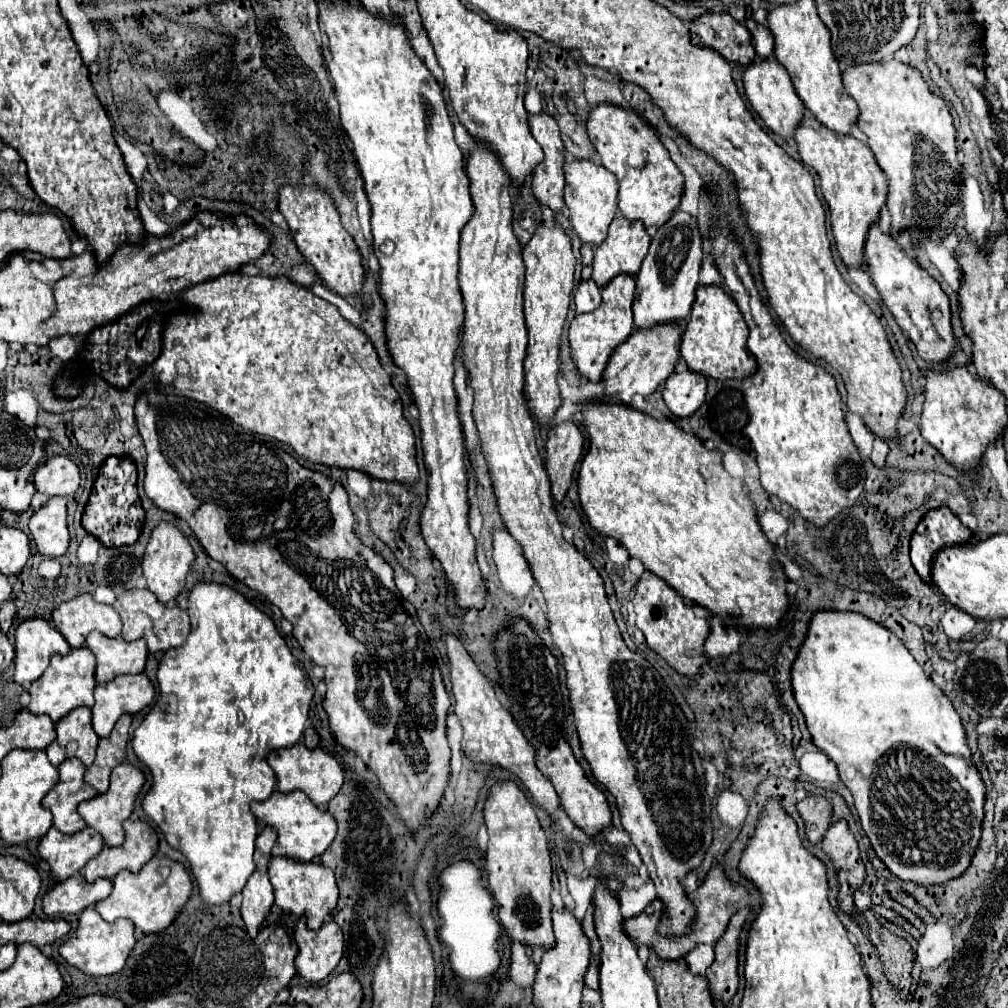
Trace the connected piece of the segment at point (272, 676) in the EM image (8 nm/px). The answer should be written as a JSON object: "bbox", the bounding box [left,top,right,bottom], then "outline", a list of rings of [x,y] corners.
{"bbox":[131,580,315,906],"outline":[[[201,580],[191,588],[187,612],[189,612],[189,618],[191,618],[191,634],[187,636],[187,640],[181,646],[171,648],[163,654],[163,658],[159,662],[159,670],[157,670],[159,698],[157,698],[155,706],[147,712],[141,726],[135,730],[131,744],[133,744],[133,750],[135,750],[137,758],[151,770],[151,776],[153,776],[153,786],[147,792],[147,796],[143,798],[143,810],[163,830],[165,840],[173,848],[177,848],[185,854],[185,858],[191,864],[191,872],[193,872],[195,880],[199,880],[201,898],[205,900],[207,906],[211,906],[211,904],[223,904],[233,894],[241,892],[247,878],[255,870],[253,848],[255,848],[255,838],[257,838],[257,820],[255,820],[249,804],[253,800],[269,798],[271,792],[275,790],[275,772],[267,764],[267,754],[275,746],[277,748],[287,748],[287,746],[293,746],[295,742],[299,742],[303,738],[305,722],[309,718],[309,704],[311,704],[311,698],[313,698],[315,690],[313,690],[309,678],[305,676],[305,672],[297,666],[289,646],[285,644],[283,636],[277,632],[273,620],[267,614],[263,614],[261,610],[257,610],[241,592],[237,592],[237,590],[233,590],[225,584],[215,584],[215,582]]]}

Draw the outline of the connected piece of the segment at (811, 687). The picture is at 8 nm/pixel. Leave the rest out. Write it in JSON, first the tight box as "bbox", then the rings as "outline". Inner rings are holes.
{"bbox":[791,612,987,886],"outline":[[[817,612],[809,624],[807,640],[803,642],[803,646],[797,654],[791,676],[793,676],[795,700],[801,708],[801,712],[805,714],[807,728],[813,736],[813,744],[837,764],[841,782],[853,794],[861,826],[863,826],[875,854],[887,866],[887,870],[899,880],[907,880],[907,882],[921,884],[921,886],[941,886],[941,884],[949,882],[951,878],[959,878],[961,874],[965,874],[965,870],[971,866],[971,858],[975,856],[975,850],[981,840],[983,806],[985,806],[985,798],[987,798],[985,782],[981,780],[981,774],[979,774],[977,766],[973,764],[961,718],[955,712],[951,700],[923,672],[923,668],[911,656],[911,652],[903,646],[903,642],[893,632],[887,632],[881,624],[875,624],[873,620],[867,620],[867,618],[859,616],[857,612]]]}

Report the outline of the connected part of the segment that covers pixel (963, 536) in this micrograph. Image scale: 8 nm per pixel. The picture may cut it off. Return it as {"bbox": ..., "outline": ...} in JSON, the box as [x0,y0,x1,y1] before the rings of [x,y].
{"bbox":[911,506,971,582],"outline":[[[939,506],[929,510],[911,536],[911,562],[923,580],[931,582],[929,566],[931,558],[939,548],[965,544],[971,538],[971,530],[961,524],[961,520],[947,508]]]}

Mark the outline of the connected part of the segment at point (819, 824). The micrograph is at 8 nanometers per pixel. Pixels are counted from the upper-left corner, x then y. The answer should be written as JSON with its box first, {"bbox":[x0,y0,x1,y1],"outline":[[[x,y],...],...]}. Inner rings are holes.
{"bbox":[797,796,831,844],"outline":[[[807,796],[797,802],[797,812],[805,822],[805,834],[811,844],[819,844],[831,822],[831,804],[823,796]]]}

